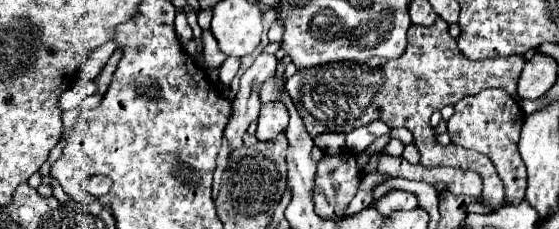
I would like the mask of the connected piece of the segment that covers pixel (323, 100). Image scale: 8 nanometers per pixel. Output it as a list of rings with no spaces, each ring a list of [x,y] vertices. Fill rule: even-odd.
[[[438,16],[434,26],[410,26],[406,50],[398,58],[370,58],[362,64],[346,60],[298,70],[292,78],[286,80],[286,90],[292,96],[292,102],[298,108],[312,138],[322,132],[348,134],[354,128],[370,124],[372,120],[382,120],[390,128],[404,126],[414,134],[422,166],[452,166],[480,174],[484,182],[480,196],[482,206],[496,212],[504,204],[504,186],[494,170],[494,164],[474,150],[440,146],[428,120],[436,110],[442,110],[448,104],[454,106],[464,96],[478,94],[486,88],[502,88],[516,96],[518,74],[522,72],[524,64],[524,56],[494,58],[482,64],[464,58],[456,48],[456,40],[448,34],[448,24]]]

